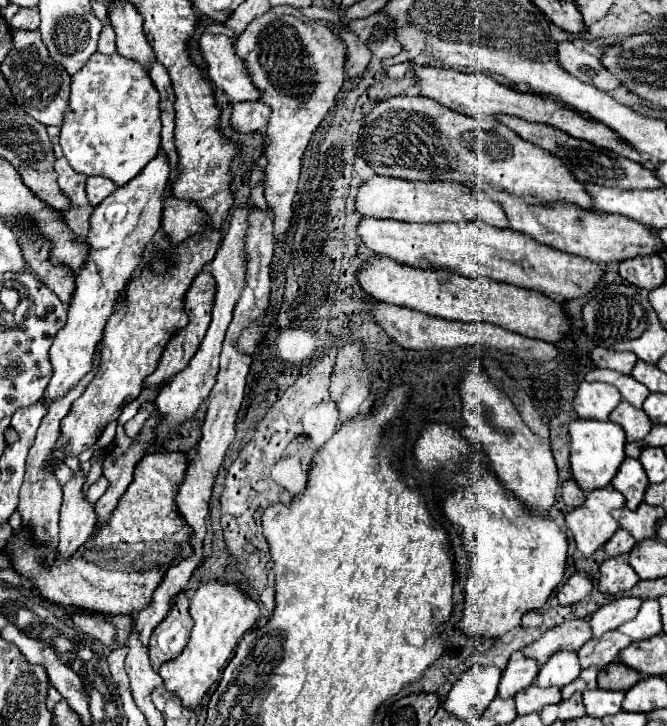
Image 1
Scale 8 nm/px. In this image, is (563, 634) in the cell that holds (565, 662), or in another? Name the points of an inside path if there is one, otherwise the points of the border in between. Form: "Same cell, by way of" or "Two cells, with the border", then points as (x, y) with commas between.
Two cells, with the border (540, 667), (544, 666), (548, 662), (548, 659), (550, 659), (550, 657), (554, 655), (554, 653), (560, 652), (561, 650), (577, 652)

